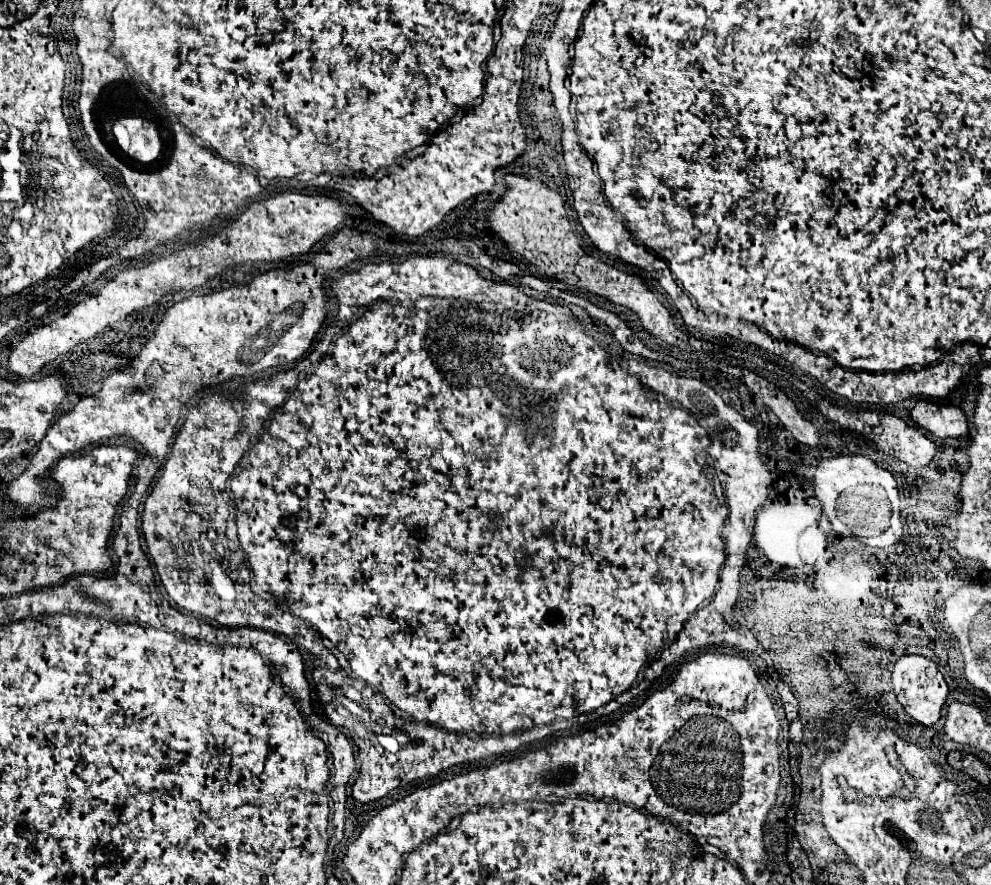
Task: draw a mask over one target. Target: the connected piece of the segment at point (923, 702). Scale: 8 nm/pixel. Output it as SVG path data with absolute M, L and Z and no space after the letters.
M913 654L901 656L893 668L892 684L897 700L903 704L905 712L913 716L917 722L925 726L933 726L941 718L941 708L949 694L949 686L943 674L939 672L939 668L935 666L935 662L925 660L923 656L913 656Z

